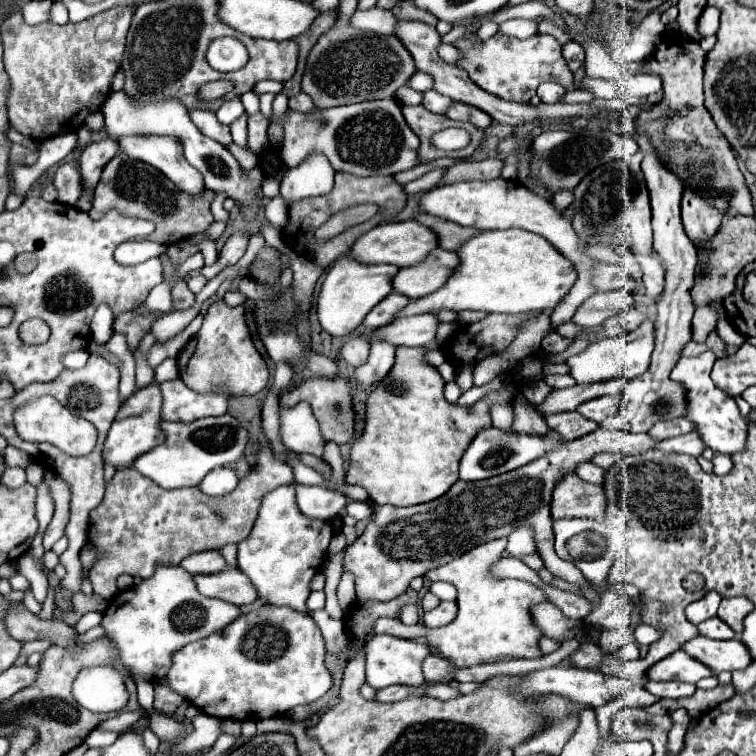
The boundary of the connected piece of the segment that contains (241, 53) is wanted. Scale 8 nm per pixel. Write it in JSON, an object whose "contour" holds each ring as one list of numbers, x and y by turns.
{"contour":[[221,37,213,40,207,50,207,62,219,72,239,70,247,64,247,48,232,37]]}

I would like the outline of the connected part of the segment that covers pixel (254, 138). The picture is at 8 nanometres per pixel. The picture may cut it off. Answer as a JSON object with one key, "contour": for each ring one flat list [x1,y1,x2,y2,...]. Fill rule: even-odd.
{"contour":[[261,112,249,116,249,142,247,146,251,146,251,150,255,154,259,154,259,150,263,150,267,146,267,128,269,128,269,118,265,118]]}

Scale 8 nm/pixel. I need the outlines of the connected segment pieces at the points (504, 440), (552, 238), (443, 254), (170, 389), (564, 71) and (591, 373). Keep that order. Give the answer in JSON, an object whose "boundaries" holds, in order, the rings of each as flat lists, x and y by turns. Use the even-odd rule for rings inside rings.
{"boundaries":[[[491,426,487,430,479,432,479,436,475,436,475,440,465,450,461,464,459,464,459,480,477,482,477,480,485,480,491,476,499,476,503,472,511,472,519,466,533,462,535,458,543,456,545,452,553,450,559,442,561,442,561,438,553,430,547,436,525,436,525,434,515,434,515,432,505,434]],[[503,178,491,180,491,182,455,182,449,186,441,186,441,188,433,188,429,192,425,192,421,196,419,206,439,218,457,222,461,226,475,226,477,230,505,230,505,228,523,228,529,232,535,232,543,238,547,238,563,256,571,258,571,262,577,266,579,270,579,280,575,282,575,286,571,288,569,296,551,312,551,326,553,330,563,324,569,322,575,314,575,310,581,306,583,300,587,300,589,296,593,296,597,292,597,288,591,284,593,278,593,270,597,260,589,258,587,254,581,252,581,240,577,236,577,232,571,226,571,220,565,218,551,202,535,196,533,192,529,192,523,184,519,182,505,182]],[[435,248,421,264,401,268,393,278,393,290,405,294,407,298,423,298,435,290,439,290,451,276,451,272,459,266,457,252,447,252,443,248]],[[179,378,163,382,161,394,161,420,167,422,195,422,205,416,221,416,227,412,227,404,231,398,231,394,227,394,225,390,197,394,187,388]],[[471,32,469,36,457,40,455,46,463,54,461,60,455,62,455,66,465,68,475,84,503,100,529,102,535,96,535,90,541,82,559,78,569,92,573,90,573,72,567,68,565,58,561,56,561,44,549,34,533,34,525,40,495,34,489,40,479,42,477,32]],[[645,322,641,324,637,330,625,334,625,336,617,336,617,338,603,338,597,340,593,344,587,346,587,350,583,350,577,356,571,356,567,360,569,368,571,368,571,376,577,380,577,384,595,384,595,382,605,382,611,378,635,378,639,374,643,374,649,368,651,362,651,352,653,352,653,322]]]}

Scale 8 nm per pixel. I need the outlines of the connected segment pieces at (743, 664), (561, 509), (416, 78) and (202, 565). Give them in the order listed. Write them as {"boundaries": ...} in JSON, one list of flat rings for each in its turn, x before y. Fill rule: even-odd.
{"boundaries":[[[699,636,687,642,683,650,691,654,693,658,697,658,699,662,703,662,705,666,709,666,711,670,715,670,715,674,725,672,725,670,727,672,745,670,753,662,747,646,735,638,733,640,711,640,711,638]],[[565,474,553,488,551,516,555,518,603,518,605,492,597,484,579,480,577,474]],[[415,72,407,84,411,88,419,90,419,92,425,92,425,90,431,90,433,88,433,78,429,74,425,74,425,72]],[[199,552,199,554,191,554,187,556,183,562,183,568,189,574,217,574,221,570,225,570,225,560,219,552]]]}

